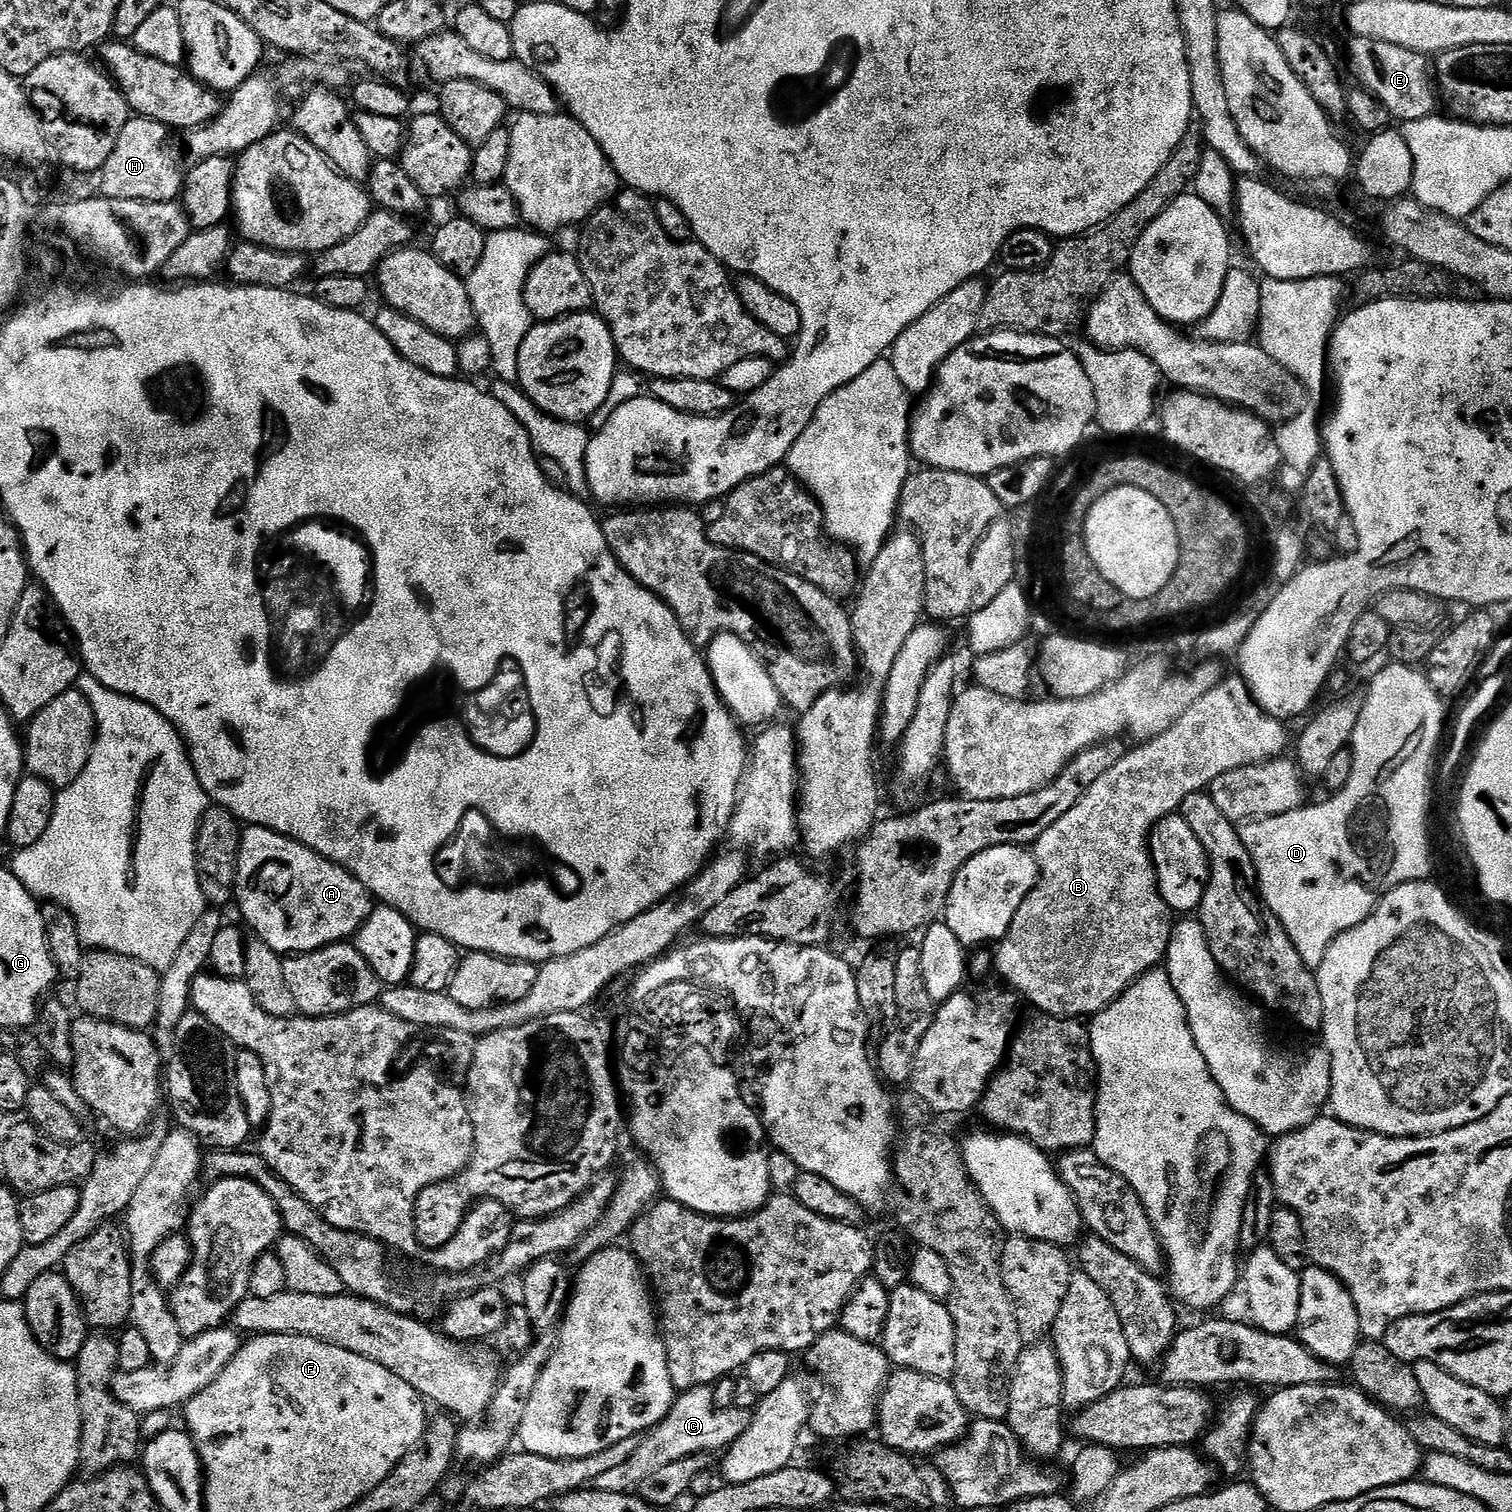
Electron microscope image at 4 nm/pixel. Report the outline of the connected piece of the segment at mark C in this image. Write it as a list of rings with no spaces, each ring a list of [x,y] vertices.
[[[707,1387],[679,1393],[673,1399],[667,1416],[641,1439],[638,1450],[630,1454],[627,1462],[622,1462],[622,1466],[609,1470],[596,1479],[596,1489],[610,1494],[632,1494],[642,1482],[646,1482],[646,1478],[651,1478],[658,1470],[670,1466],[670,1462],[678,1462],[678,1458],[713,1454],[716,1451],[719,1453],[729,1448],[748,1429],[750,1416],[733,1407],[720,1412],[714,1406],[712,1391],[711,1387]]]

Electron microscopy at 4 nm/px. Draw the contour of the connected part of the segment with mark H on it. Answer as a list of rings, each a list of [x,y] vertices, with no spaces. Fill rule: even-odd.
[[[133,115],[126,126],[122,126],[122,134],[118,134],[118,142],[114,145],[110,158],[106,158],[106,166],[100,168],[99,195],[108,200],[173,203],[181,195],[185,173],[182,168],[180,172],[180,164],[172,153],[168,136],[170,130],[162,122]]]

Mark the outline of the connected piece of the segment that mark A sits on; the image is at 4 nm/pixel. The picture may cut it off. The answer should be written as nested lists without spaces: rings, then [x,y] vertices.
[[[257,824],[245,827],[240,833],[240,853],[238,854],[238,866],[236,867],[236,890],[234,893],[235,903],[240,903],[240,912],[244,915],[244,920],[253,928],[255,939],[266,942],[270,950],[281,954],[299,954],[301,952],[313,952],[319,948],[325,948],[328,944],[338,944],[348,942],[356,935],[356,931],[364,925],[365,918],[372,913],[374,907],[373,897],[345,868],[339,868],[334,862],[330,862],[324,856],[320,856],[314,850],[310,850],[306,845],[300,844],[297,840],[291,840],[288,836],[283,836],[281,832],[275,832],[269,828],[263,828]]]

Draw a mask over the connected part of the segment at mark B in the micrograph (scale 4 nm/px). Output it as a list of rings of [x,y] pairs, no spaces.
[[[1223,679],[1217,688],[1207,692],[1182,716],[1177,724],[1163,732],[1161,736],[1155,736],[1154,739],[1141,743],[1133,752],[1132,749],[1125,751],[1122,759],[1114,766],[1110,766],[1110,770],[1106,770],[1106,774],[1102,774],[1102,778],[1098,778],[1098,782],[1094,782],[1094,786],[1090,786],[1090,790],[1084,795],[1082,802],[1078,802],[1078,806],[1074,806],[1074,810],[1062,814],[1062,818],[1058,818],[1058,822],[1054,822],[1054,826],[1050,826],[1050,830],[1046,830],[1046,834],[1042,834],[1042,838],[1036,840],[1034,855],[1036,865],[1040,867],[1040,877],[1036,879],[1034,890],[1030,890],[1030,894],[1026,894],[1026,902],[1022,902],[1022,906],[1018,906],[1018,914],[1014,914],[1014,922],[1010,922],[1010,930],[1004,935],[1004,939],[999,941],[994,952],[994,968],[997,973],[1000,971],[1001,978],[1005,980],[1003,983],[1023,999],[1025,996],[1036,1007],[1037,1013],[1061,1018],[1091,1018],[1102,1009],[1110,1007],[1131,984],[1135,983],[1139,976],[1144,976],[1153,968],[1165,963],[1168,943],[1174,927],[1174,913],[1162,898],[1160,888],[1156,884],[1156,874],[1152,867],[1150,851],[1152,827],[1162,818],[1173,815],[1187,796],[1205,791],[1214,782],[1214,778],[1218,778],[1230,770],[1238,770],[1247,764],[1265,764],[1267,760],[1283,757],[1285,755],[1284,747],[1287,744],[1289,747],[1290,744],[1290,736],[1288,740],[1288,732],[1284,729],[1287,727],[1281,721],[1275,720],[1273,716],[1267,716],[1257,706],[1252,691],[1248,689],[1248,685],[1244,683],[1243,679],[1235,679]]]

